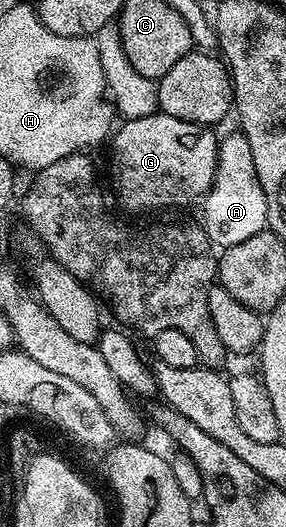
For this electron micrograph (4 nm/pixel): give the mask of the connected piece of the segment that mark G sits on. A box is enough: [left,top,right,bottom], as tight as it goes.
[110,114,220,212]

